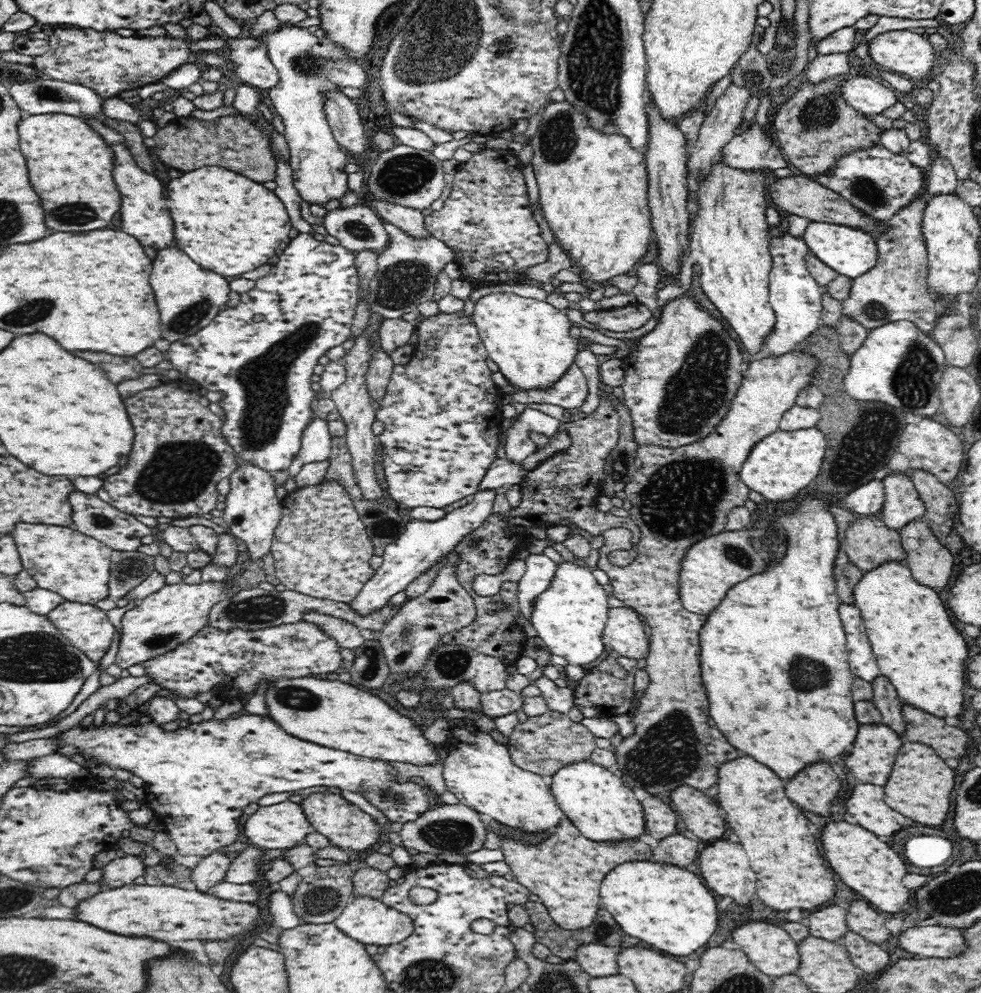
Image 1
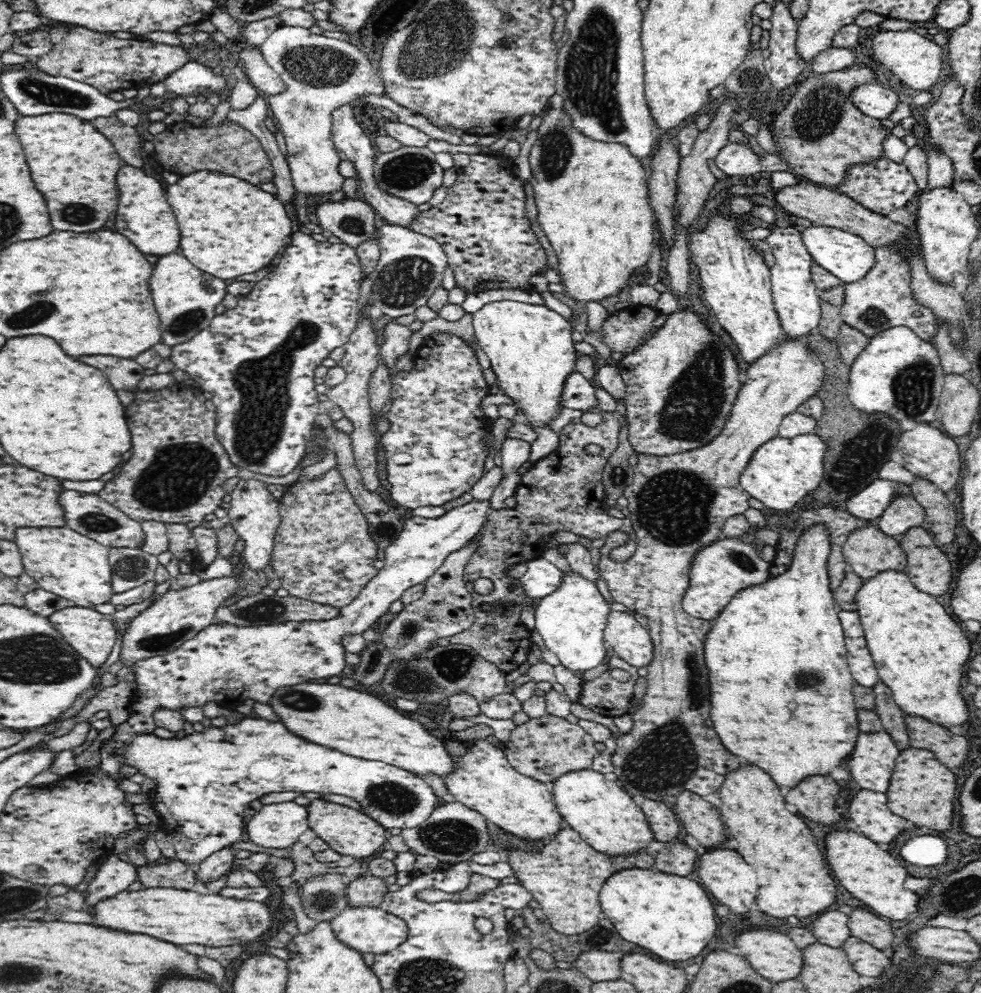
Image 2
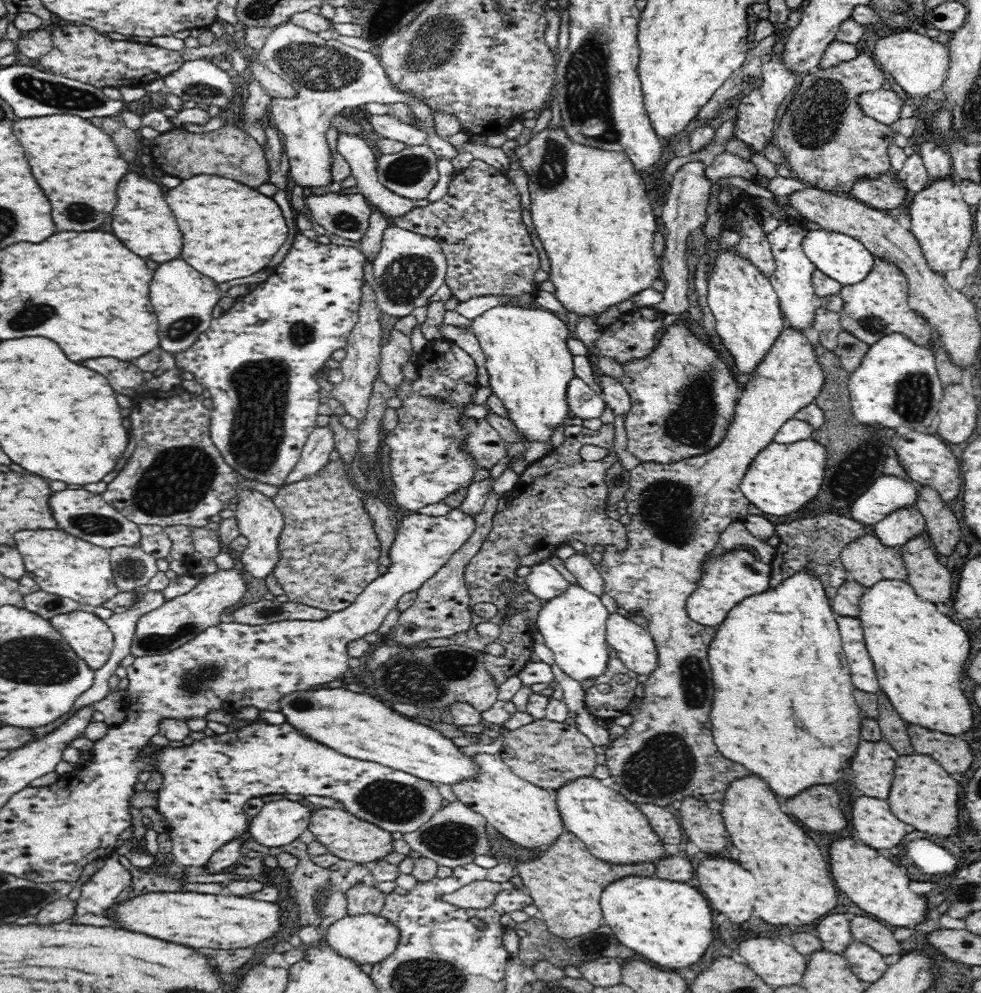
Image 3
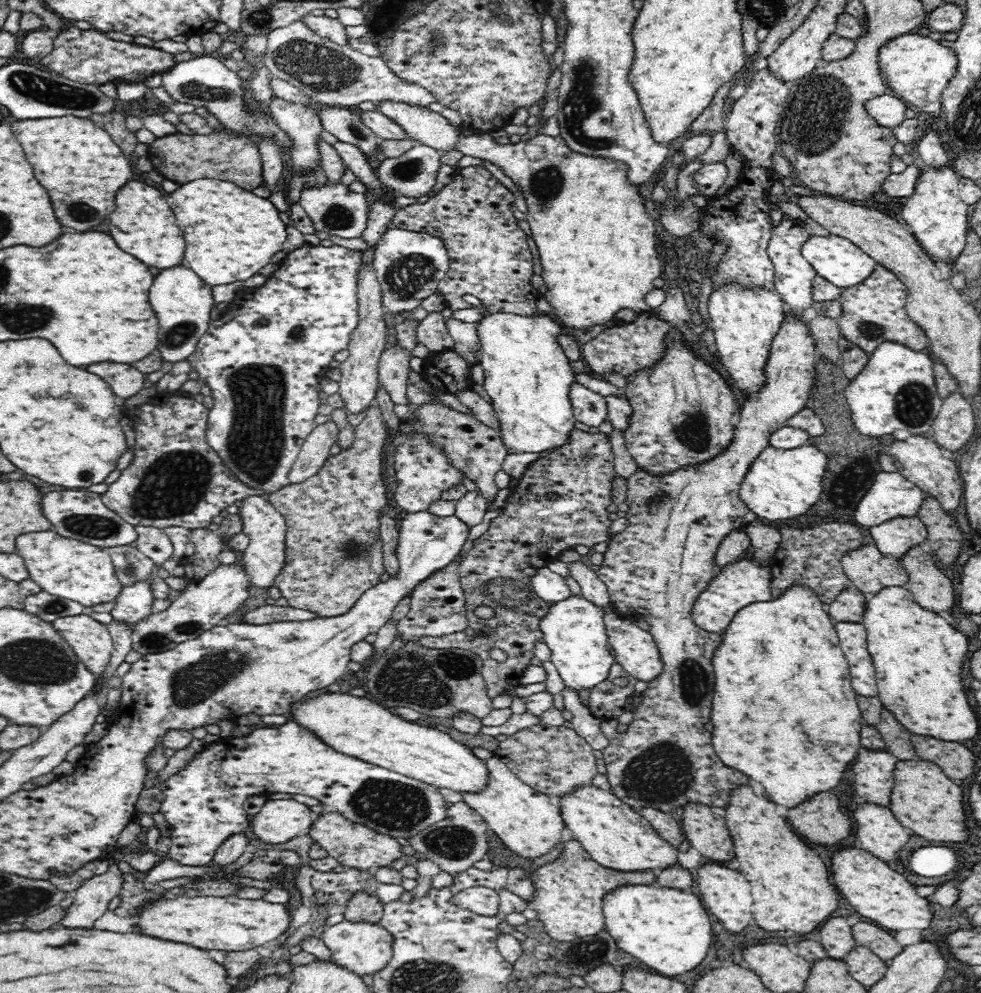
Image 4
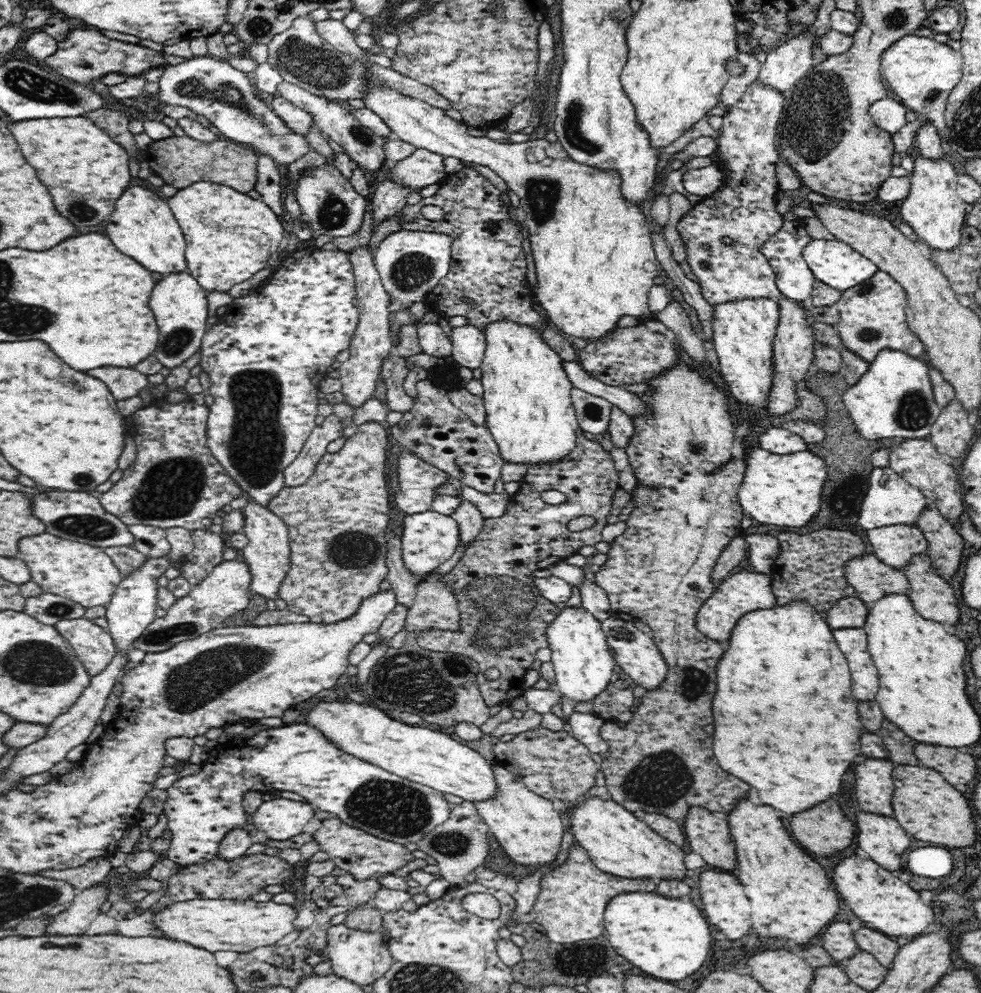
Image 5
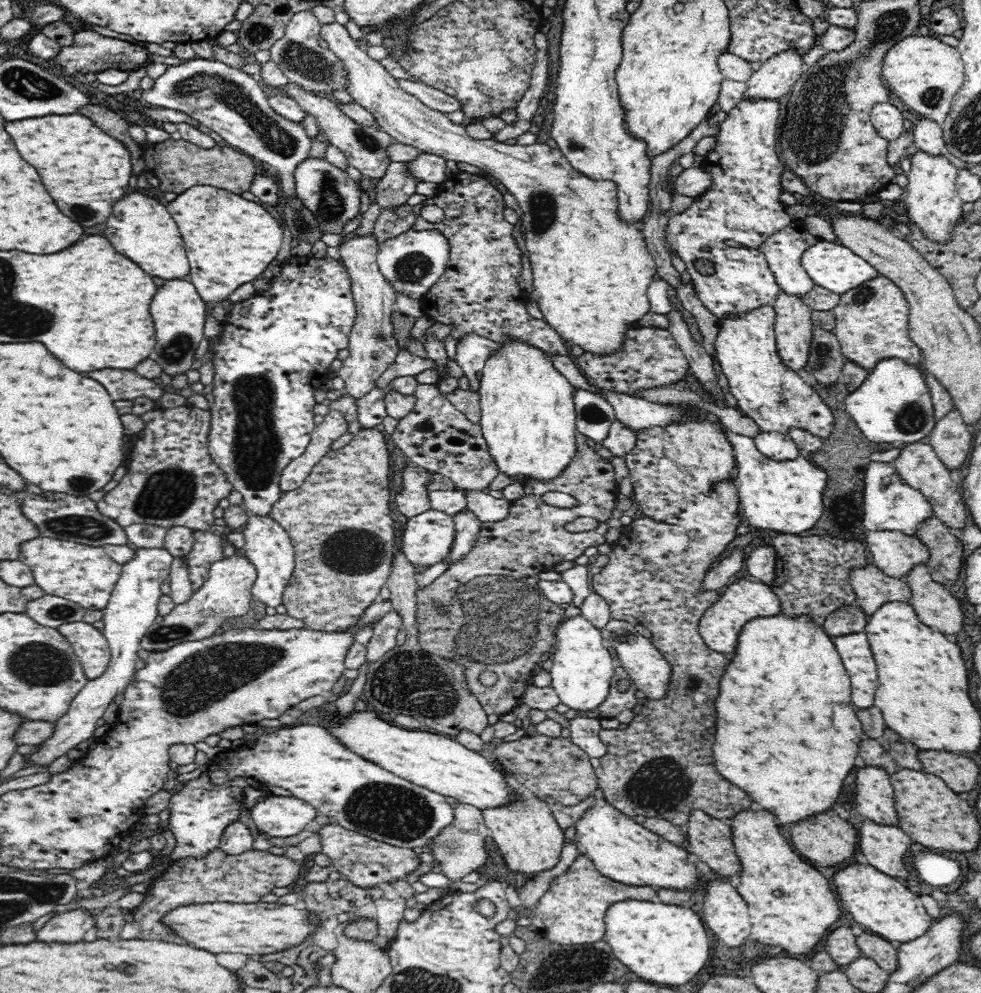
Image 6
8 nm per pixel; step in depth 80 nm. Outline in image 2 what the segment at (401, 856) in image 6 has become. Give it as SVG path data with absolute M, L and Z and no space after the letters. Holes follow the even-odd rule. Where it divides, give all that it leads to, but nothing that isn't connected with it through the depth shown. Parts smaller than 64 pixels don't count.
M318 798L306 806L306 810L308 811L307 823L316 832L316 836L324 840L326 844L329 844L329 848L339 852L342 856L352 856L355 859L374 856L388 842L390 834L387 828L351 807Z

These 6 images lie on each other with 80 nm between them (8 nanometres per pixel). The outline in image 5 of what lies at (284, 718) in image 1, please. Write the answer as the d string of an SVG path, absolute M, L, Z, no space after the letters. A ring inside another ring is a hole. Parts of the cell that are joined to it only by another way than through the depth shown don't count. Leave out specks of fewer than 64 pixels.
M339 693L330 704L319 702L308 712L306 720L320 728L340 751L438 792L448 792L474 803L494 798L499 790L491 764L472 748L456 742L445 731L404 724L395 714L366 702L359 704ZM334 700L344 700L344 704Z

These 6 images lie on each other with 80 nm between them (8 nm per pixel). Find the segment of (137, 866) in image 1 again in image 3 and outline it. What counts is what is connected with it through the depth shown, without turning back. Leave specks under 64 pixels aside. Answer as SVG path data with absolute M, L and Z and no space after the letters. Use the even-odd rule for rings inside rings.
M115 855L108 856L104 861L104 866L83 883L80 897L75 900L72 924L78 924L76 918L84 914L104 915L115 904L116 897L132 886L130 871L119 863Z

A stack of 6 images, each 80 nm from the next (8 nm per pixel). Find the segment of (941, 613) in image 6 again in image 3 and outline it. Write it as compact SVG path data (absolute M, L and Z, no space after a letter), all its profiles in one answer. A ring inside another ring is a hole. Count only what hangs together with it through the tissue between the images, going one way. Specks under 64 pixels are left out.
M918 534L910 538L900 548L905 567L907 568L907 583L914 592L924 600L930 600L934 604L946 604L952 596L952 574L939 561L939 556L930 544L926 534Z

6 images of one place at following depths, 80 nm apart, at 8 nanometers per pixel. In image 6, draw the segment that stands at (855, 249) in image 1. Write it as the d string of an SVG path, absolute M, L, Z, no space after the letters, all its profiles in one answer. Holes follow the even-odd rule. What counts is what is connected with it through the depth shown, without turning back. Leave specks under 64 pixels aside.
M820 239L816 244L810 246L802 255L802 267L815 285L840 295L880 276L861 256L854 254L849 248L834 240Z

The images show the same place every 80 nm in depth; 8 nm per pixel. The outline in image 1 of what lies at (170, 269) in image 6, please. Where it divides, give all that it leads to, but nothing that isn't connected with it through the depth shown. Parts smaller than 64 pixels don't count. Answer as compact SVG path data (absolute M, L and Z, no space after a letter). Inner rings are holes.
M98 116L94 118L84 118L90 126L96 128L96 132L100 132L100 136L104 136L104 140L108 140L108 144L114 148L116 152L116 164L114 164L114 180L118 184L118 190L122 194L122 206L120 206L120 220L122 220L122 230L130 236L134 236L142 246L152 246L156 250L164 250L170 248L174 244L174 220L168 212L166 206L166 198L164 198L164 186L160 180L156 180L154 175L148 176L146 171L142 170L136 162L132 160L130 150L124 143L124 137L116 130L108 129L102 125Z

